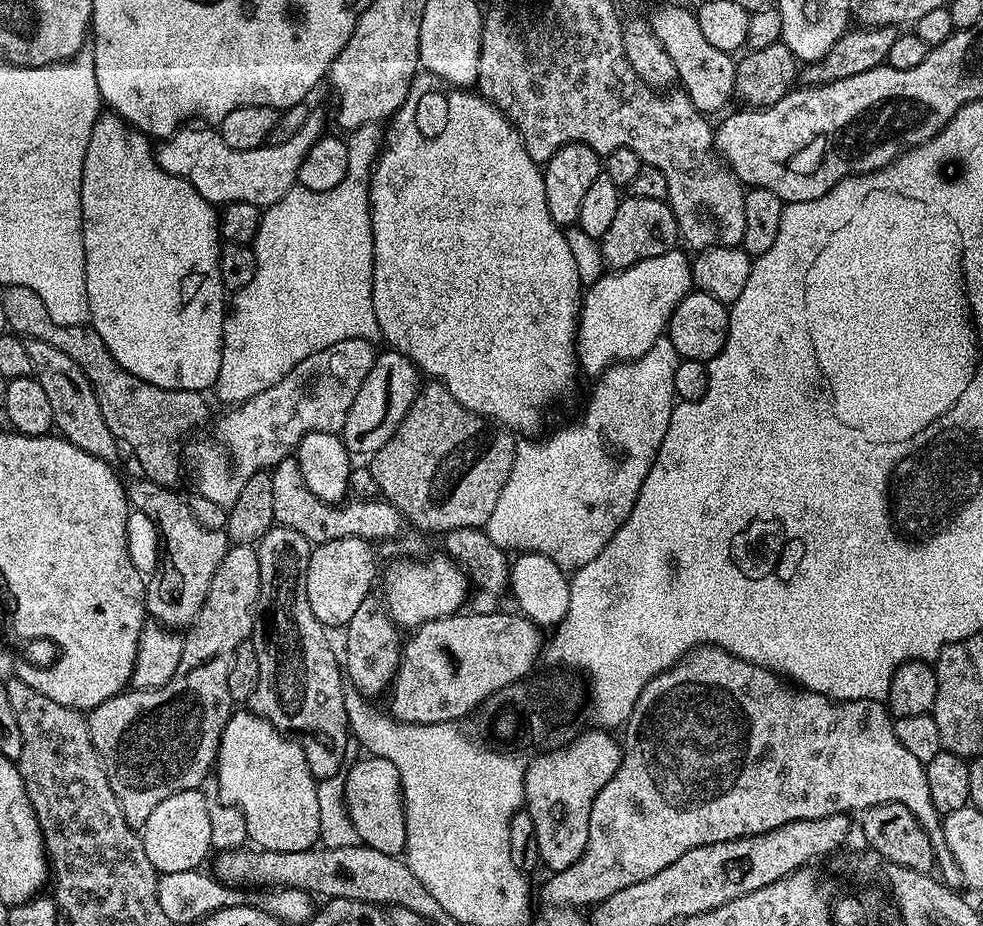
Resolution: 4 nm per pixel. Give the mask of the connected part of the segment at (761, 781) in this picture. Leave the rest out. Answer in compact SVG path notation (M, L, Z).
M701 646L692 649L683 660L655 676L646 685L627 724L623 725L623 732L623 756L617 772L602 787L601 792L594 798L593 805L590 806L588 848L576 864L564 872L549 875L549 880L544 884L544 900L548 903L549 909L584 910L584 907L587 909L589 906L601 904L603 900L608 900L614 894L618 894L618 890L626 890L626 886L634 886L638 882L658 874L658 870L666 870L666 866L670 866L670 862L682 858L682 854L686 854L686 850L694 850L698 846L727 840L740 840L743 836L757 836L795 820L826 818L830 814L853 814L852 812L860 814L864 809L873 808L879 804L906 806L906 810L910 810L910 814L914 814L918 826L922 826L922 830L930 838L936 855L934 868L937 873L940 871L939 879L953 890L959 889L964 884L962 872L958 870L958 864L954 862L954 856L950 854L950 846L946 846L942 814L934 806L934 798L930 798L930 786L926 782L926 767L918 762L918 758L914 758L914 754L910 754L910 750L906 750L906 746L902 746L902 742L898 742L898 734L894 734L893 717L881 701L831 700L830 697L817 692L797 690L785 683L775 672L770 672L762 666L732 656L721 648Z

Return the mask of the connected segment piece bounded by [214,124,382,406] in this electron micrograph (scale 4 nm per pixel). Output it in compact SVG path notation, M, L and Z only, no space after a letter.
M367 124L361 128L351 129L349 136L352 137L347 137L346 143L350 154L350 166L346 166L346 178L342 178L342 182L338 182L338 186L334 186L334 190L305 192L303 188L297 186L287 192L279 202L263 209L258 234L254 241L258 270L254 274L250 286L246 286L231 297L230 307L227 309L224 318L224 349L220 352L222 362L218 370L214 392L217 392L225 400L225 405L244 404L250 398L262 394L264 390L270 390L270 386L282 382L282 378L286 378L286 374L290 374L290 370L294 370L294 366L298 366L298 362L310 358L310 354L318 354L318 350L326 350L338 342L346 342L347 340L376 342L376 340L381 339L378 318L374 314L374 302L372 301L374 238L372 237L372 215L368 209L368 182L372 178L372 169L376 163L376 158L382 151L382 132L377 125Z

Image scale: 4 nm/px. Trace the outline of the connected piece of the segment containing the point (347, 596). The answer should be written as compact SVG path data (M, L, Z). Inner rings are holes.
M357 536L338 538L313 547L306 569L306 602L310 602L314 618L318 618L318 622L325 629L343 629L350 622L350 618L354 618L358 606L362 606L362 598L373 595L376 556L372 553L372 548L369 541Z

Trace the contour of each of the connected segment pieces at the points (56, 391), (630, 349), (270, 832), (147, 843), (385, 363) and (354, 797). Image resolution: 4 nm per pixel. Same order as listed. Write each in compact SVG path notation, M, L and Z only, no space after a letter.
M24 338L23 345L26 354L30 357L34 378L45 391L46 398L49 399L53 427L59 435L91 456L111 464L117 463L120 458L120 454L118 456L120 444L108 430L92 385L81 368L68 354L42 339Z
M680 250L658 254L658 258L646 258L629 268L609 271L593 284L587 285L580 302L580 314L576 321L576 358L578 368L591 378L599 378L614 362L627 362L642 358L650 346L665 335L668 320L674 314L678 302L693 291L692 266L689 257Z
M251 710L233 711L228 717L228 721L224 723L224 733L220 739L220 748L216 751L216 762L214 765L214 779L220 786L221 797L229 805L238 807L242 810L242 814L246 818L246 830L248 831L248 840L251 841L257 849L266 851L306 851L311 849L313 845L319 841L319 816L318 816L318 794L316 793L317 779L313 776L312 771L308 768L308 763L304 757L304 752L300 748L299 743L295 739L289 738L287 735L281 734L277 728L268 720L264 720L261 716L257 716Z
M200 788L182 790L158 802L158 806L154 806L154 814L150 814L142 826L142 839L146 858L150 858L157 873L199 869L212 848L208 799L203 791Z
M395 350L381 351L376 361L370 366L370 374L362 382L358 394L354 394L354 402L350 406L350 414L346 414L346 422L342 439L353 457L371 457L398 430L398 426L406 418L416 393L422 387L422 376L412 359Z
M365 755L347 769L344 806L361 845L368 845L383 854L397 857L404 852L406 846L404 795L400 789L398 769L392 763L386 762L386 758Z

